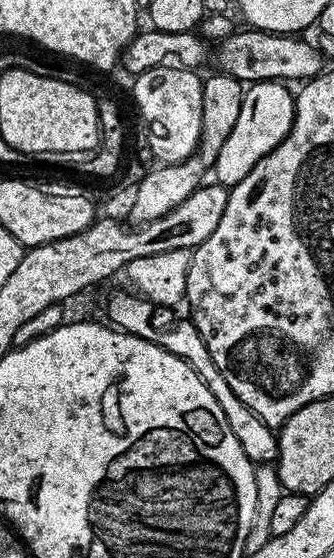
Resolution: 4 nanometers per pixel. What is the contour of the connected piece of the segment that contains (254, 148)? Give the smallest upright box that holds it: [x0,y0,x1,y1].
[212,82,296,188]

